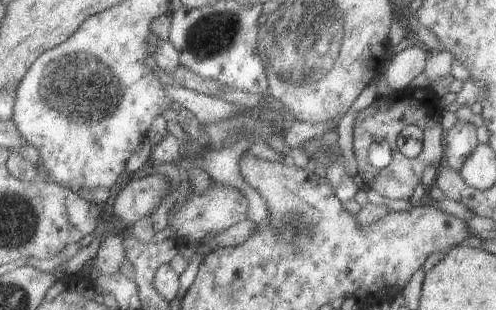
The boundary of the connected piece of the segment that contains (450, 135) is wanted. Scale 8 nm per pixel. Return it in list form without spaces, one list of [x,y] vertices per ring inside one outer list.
[[[457,121],[451,129],[445,131],[444,155],[448,167],[460,171],[465,160],[479,145],[477,140],[477,127],[475,124]]]

